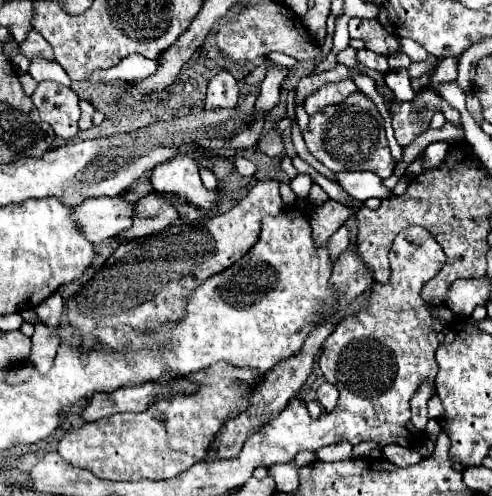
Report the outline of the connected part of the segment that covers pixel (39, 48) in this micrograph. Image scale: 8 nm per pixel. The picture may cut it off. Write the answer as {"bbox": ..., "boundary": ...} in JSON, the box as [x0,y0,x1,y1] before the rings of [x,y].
{"bbox":[18,31,54,59],"boundary":[[[30,31],[28,37],[20,43],[18,51],[28,57],[28,59],[34,59],[34,57],[44,57],[44,59],[54,59],[54,51],[52,51],[52,45],[36,31]]]}

